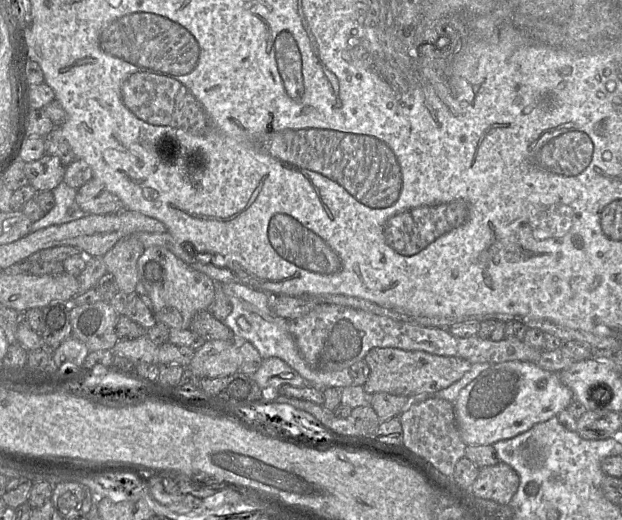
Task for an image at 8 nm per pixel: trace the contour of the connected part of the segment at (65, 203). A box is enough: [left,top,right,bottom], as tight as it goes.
[30,181,89,233]

